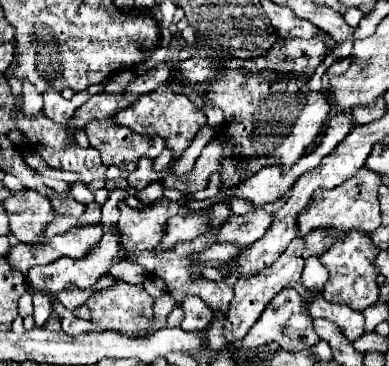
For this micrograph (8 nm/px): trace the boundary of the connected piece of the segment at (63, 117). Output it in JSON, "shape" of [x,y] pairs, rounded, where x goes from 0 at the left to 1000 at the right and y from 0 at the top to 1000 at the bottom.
{"shape":[[[237,232],[226,238],[221,254],[190,254],[185,270],[165,270],[154,254],[134,254],[134,249],[118,249],[108,265],[113,265],[113,314],[123,325],[134,325],[139,336],[170,336],[190,303],[221,276],[231,270],[237,260],[257,254],[267,232]]]}

